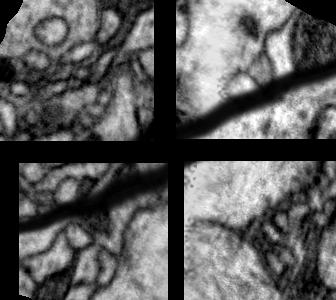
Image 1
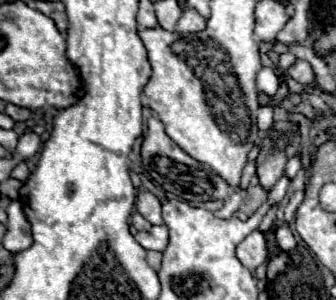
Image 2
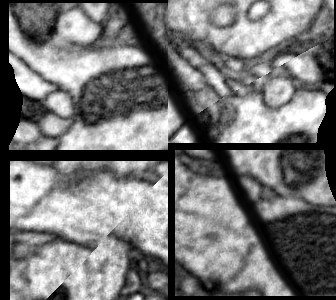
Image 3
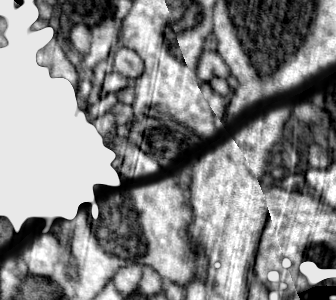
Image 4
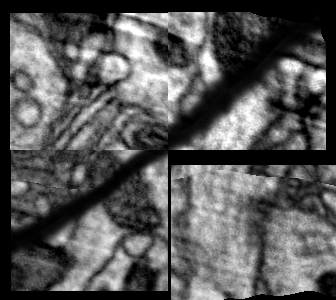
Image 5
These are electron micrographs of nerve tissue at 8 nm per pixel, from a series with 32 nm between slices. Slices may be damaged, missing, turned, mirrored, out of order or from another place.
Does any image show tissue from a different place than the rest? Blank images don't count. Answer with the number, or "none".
none

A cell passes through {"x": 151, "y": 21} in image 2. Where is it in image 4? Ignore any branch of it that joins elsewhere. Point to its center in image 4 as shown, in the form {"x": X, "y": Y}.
{"x": 177, "y": 295}

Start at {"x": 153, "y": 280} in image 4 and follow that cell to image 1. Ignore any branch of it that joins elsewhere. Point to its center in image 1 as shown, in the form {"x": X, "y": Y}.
{"x": 85, "y": 270}

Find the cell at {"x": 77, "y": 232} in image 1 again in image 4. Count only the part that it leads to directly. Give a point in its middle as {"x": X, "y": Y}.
{"x": 125, "y": 281}

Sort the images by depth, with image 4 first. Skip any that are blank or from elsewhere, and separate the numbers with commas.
4, 3, 5, 2, 1

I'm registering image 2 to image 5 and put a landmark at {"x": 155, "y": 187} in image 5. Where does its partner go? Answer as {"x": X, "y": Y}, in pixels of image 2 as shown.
{"x": 181, "y": 81}

